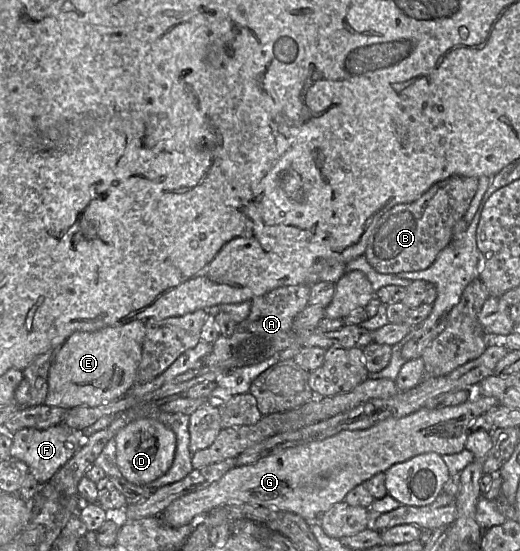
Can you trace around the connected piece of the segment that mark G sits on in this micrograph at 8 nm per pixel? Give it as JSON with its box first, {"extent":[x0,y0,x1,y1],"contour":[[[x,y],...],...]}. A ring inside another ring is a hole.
{"extent":[160,392,499,527],"contour":[[[474,392],[468,401],[456,406],[441,409],[420,410],[401,418],[387,418],[364,430],[341,431],[338,434],[317,441],[303,443],[286,448],[280,452],[264,457],[259,461],[234,467],[219,480],[200,490],[194,491],[172,502],[160,515],[162,521],[172,527],[181,527],[196,523],[200,517],[211,510],[228,504],[249,504],[295,513],[309,524],[319,523],[323,514],[334,504],[344,501],[348,492],[364,481],[380,472],[385,472],[391,466],[405,462],[414,456],[424,453],[437,453],[440,456],[452,455],[465,449],[472,423],[492,407],[499,405],[495,397],[483,397]],[[332,468],[338,468],[338,475],[329,479],[326,487],[317,487],[317,477],[323,476]]]}

